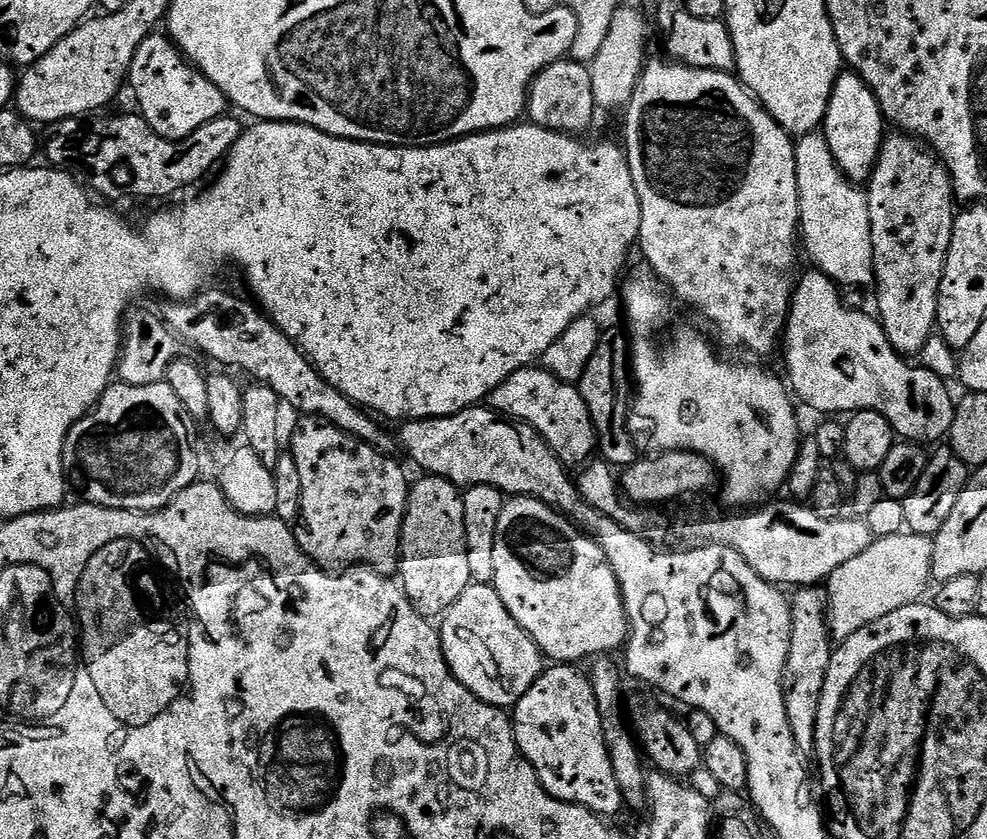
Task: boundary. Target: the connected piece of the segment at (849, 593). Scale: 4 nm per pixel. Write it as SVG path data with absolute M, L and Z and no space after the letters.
M905 530L897 536L873 539L862 554L850 558L846 566L838 566L826 581L826 615L830 636L839 642L850 638L862 626L886 618L907 604L917 603L932 580L932 541L926 536L914 536Z

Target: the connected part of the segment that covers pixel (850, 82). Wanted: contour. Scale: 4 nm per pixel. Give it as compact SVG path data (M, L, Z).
M851 70L841 71L840 75L832 82L828 102L824 106L824 123L822 125L824 141L826 146L830 148L830 154L837 167L840 168L841 175L852 182L867 181L873 165L876 164L876 157L879 155L880 145L886 134L884 128L886 129L886 121L880 113L880 105L874 98L872 91L855 72Z

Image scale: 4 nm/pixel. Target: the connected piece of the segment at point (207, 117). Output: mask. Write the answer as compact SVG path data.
M164 34L148 35L140 43L138 50L134 50L134 56L128 66L126 84L127 87L132 87L132 92L136 95L136 104L140 107L137 108L139 116L147 122L150 130L154 130L156 136L167 140L186 138L186 134L194 134L198 126L206 126L206 122L225 115L226 112L226 101L222 92L193 68L171 39Z

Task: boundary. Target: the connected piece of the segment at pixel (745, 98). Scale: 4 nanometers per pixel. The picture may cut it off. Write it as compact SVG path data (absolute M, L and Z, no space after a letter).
M649 59L643 65L643 72L633 90L633 96L623 109L624 140L622 147L628 158L628 170L638 194L640 207L640 234L638 252L644 255L652 272L661 280L661 285L672 287L671 295L689 304L696 312L701 312L712 323L716 336L724 344L732 348L745 348L756 356L764 356L767 352L777 351L784 326L787 323L788 306L792 301L794 275L792 267L796 264L796 248L798 252L798 225L800 207L796 186L796 152L793 137L789 136L776 120L758 103L751 92L740 83L735 75L727 72L711 72L701 68L688 68L685 64L677 64L671 59Z

